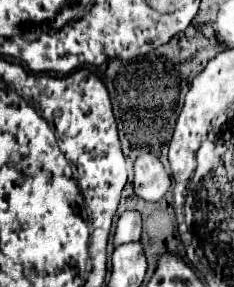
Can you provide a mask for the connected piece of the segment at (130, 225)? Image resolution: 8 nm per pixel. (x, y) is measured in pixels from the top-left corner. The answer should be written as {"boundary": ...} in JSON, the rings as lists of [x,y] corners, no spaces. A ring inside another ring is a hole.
{"boundary":[[[126,210],[126,212],[118,218],[114,244],[120,246],[120,244],[124,244],[124,242],[140,240],[140,234],[142,234],[142,216],[140,216],[140,212],[138,212],[138,210]]]}

